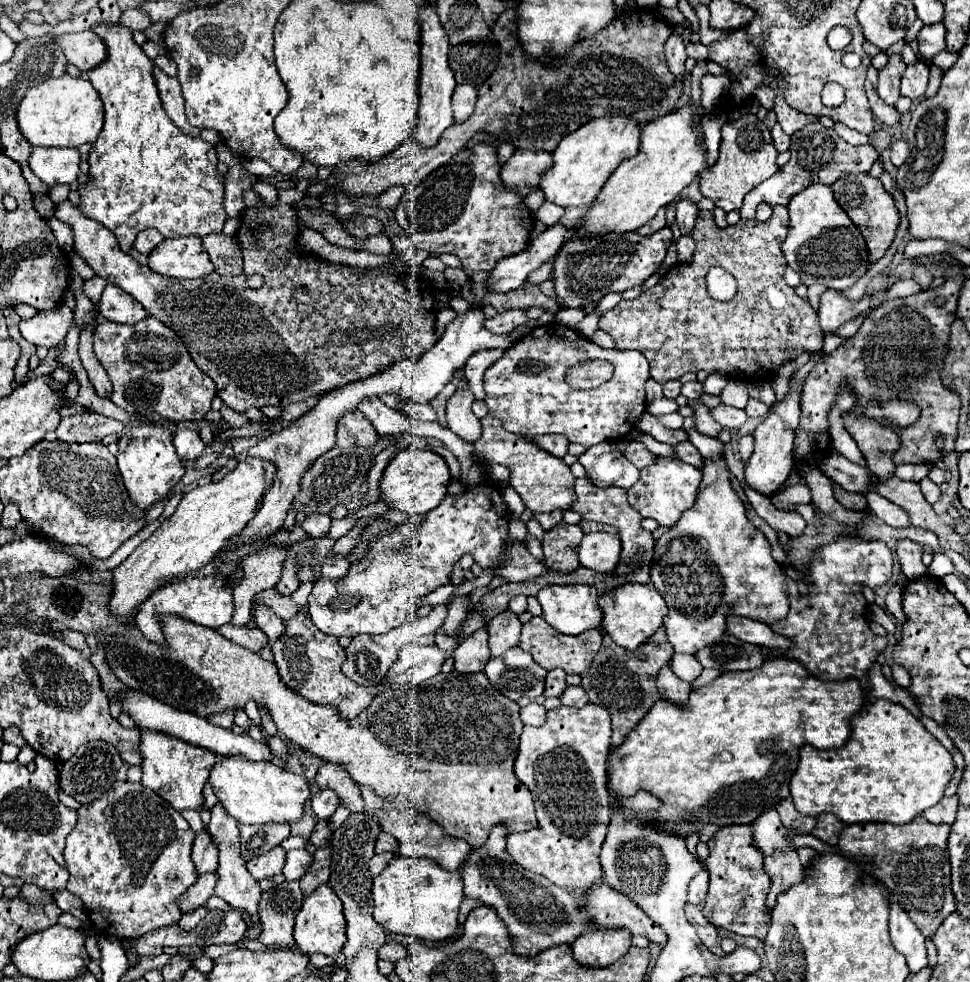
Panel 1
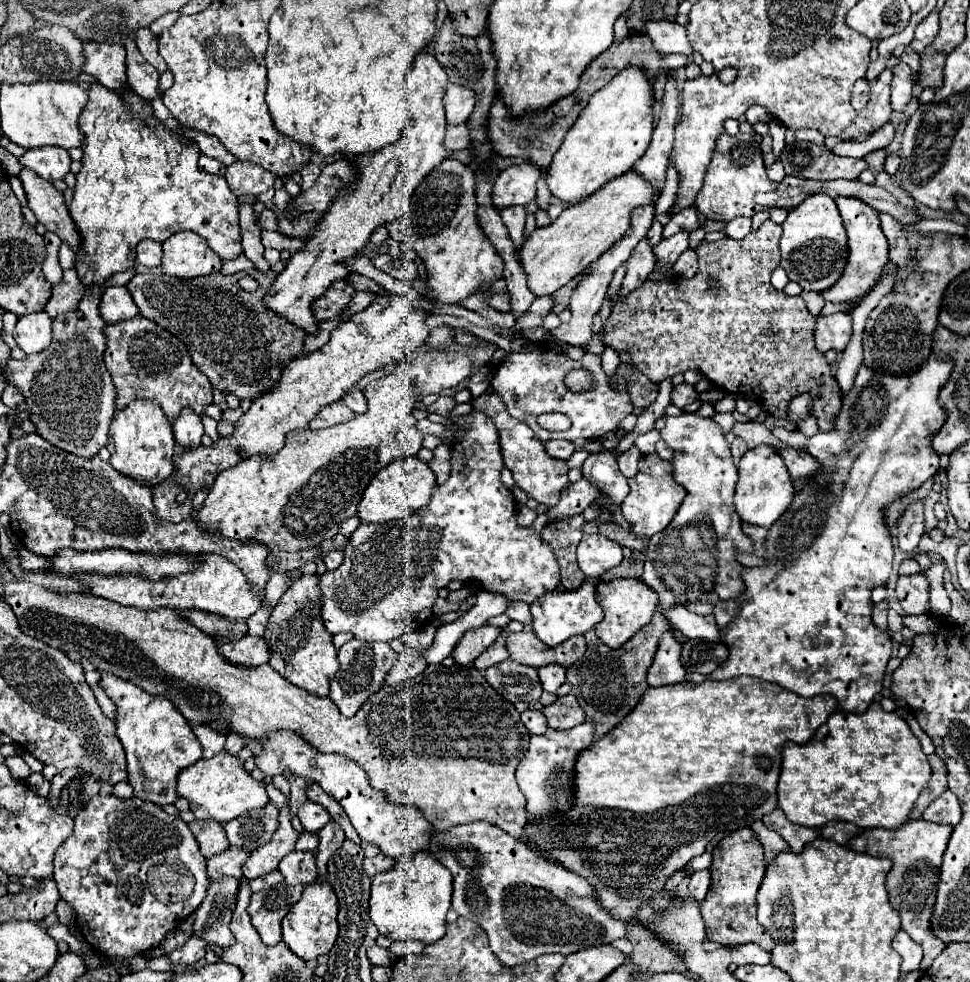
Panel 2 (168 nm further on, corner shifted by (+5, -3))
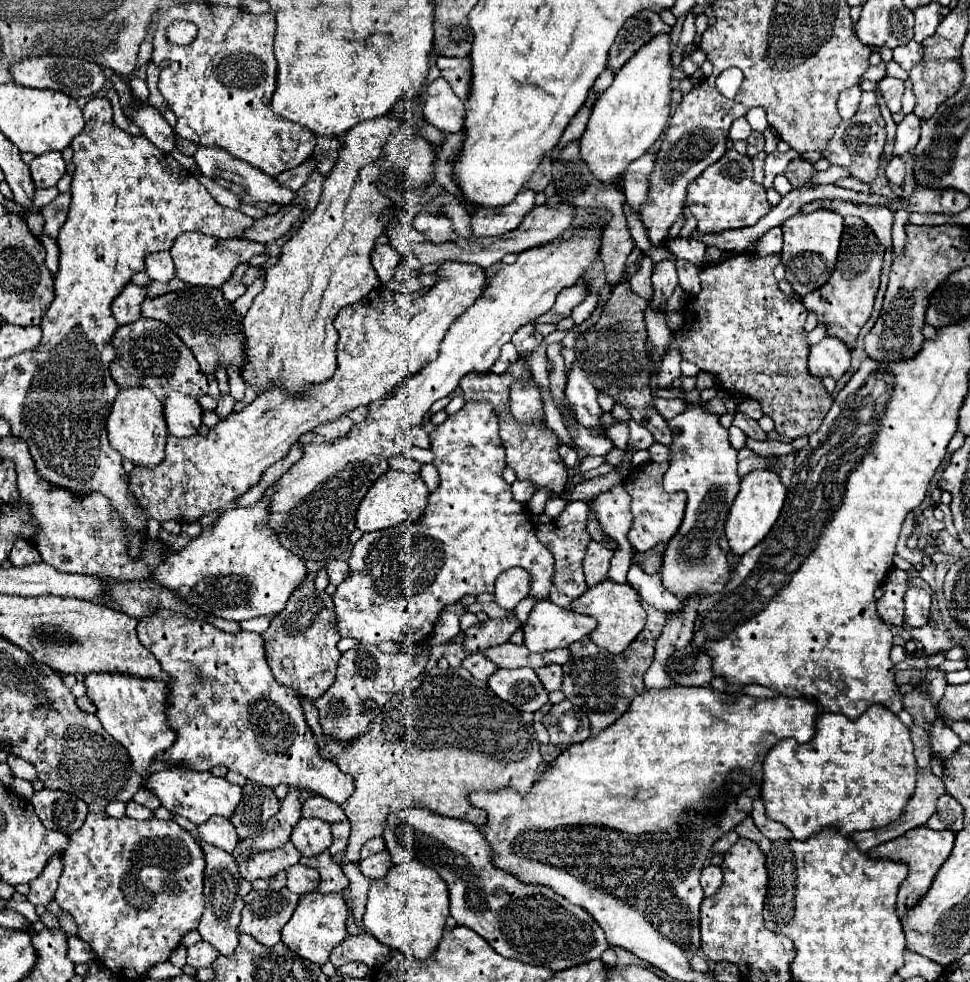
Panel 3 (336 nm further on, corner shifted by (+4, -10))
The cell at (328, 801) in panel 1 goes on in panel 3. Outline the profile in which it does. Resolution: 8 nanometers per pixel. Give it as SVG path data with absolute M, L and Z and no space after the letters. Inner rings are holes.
M302 818L294 826L290 840L300 850L302 856L316 856L324 852L332 842L330 824L320 818Z

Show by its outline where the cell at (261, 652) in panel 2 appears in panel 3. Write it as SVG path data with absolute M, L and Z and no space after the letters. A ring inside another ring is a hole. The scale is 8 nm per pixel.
M160 612L138 624L138 638L174 678L168 686L168 714L170 726L178 732L178 742L160 760L182 762L200 772L226 766L250 782L270 788L288 784L338 804L352 796L356 790L354 778L334 762L320 758L300 710L300 696L272 676L260 634L246 630L228 634L208 622Z

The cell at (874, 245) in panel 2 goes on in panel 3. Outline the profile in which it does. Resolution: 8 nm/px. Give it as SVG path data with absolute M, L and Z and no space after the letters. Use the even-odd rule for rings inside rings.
M856 216L844 218L842 248L832 278L824 284L824 288L802 298L806 310L816 312L818 322L826 324L828 334L842 338L848 344L848 348L854 348L860 328L866 324L866 320L872 314L874 298L880 284L882 258L884 258L884 246L880 246L876 234L868 228L868 224Z

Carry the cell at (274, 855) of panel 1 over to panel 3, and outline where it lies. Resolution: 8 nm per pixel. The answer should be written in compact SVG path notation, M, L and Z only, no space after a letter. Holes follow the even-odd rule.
M288 842L288 844L284 844L284 846L278 848L278 850L254 854L252 860L240 868L240 874L242 874L242 878L248 880L248 882L254 882L254 880L258 880L258 878L272 878L272 876L276 876L278 872L286 870L288 866L296 864L300 858L302 858L302 856L300 856L300 852L296 850L296 846L294 846L292 842Z

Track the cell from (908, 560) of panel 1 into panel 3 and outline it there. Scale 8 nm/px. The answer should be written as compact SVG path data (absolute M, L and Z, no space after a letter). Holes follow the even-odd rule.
M892 568L884 580L884 596L876 600L880 618L886 624L904 624L904 594L906 594L908 574L904 570Z

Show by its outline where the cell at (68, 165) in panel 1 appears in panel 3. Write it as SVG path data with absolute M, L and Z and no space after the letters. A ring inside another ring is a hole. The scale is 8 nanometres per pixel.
M48 152L48 154L36 156L30 162L30 172L32 172L32 168L34 168L34 186L36 188L56 186L56 182L66 174L66 164L64 164L60 152Z

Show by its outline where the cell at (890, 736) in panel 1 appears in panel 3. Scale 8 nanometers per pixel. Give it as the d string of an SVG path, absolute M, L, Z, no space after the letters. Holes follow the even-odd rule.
M872 704L858 720L848 720L844 718L844 714L820 714L818 718L818 726L816 726L816 738L812 738L812 742L808 744L798 744L796 740L784 740L784 742L778 742L768 758L764 760L764 786L762 786L762 802L766 806L766 814L772 818L772 820L778 820L782 822L792 834L796 840L808 840L810 836L822 832L824 828L834 828L836 832L848 836L856 830L872 830L872 828L882 828L882 826L888 826L892 824L896 818L900 818L904 806L908 804L908 800L912 798L914 794L914 786L916 786L916 772L918 772L918 766L916 766L916 758L914 758L914 746L912 746L912 740L910 740L910 730L900 722L900 718L896 714L892 714L888 708L880 706L880 704Z

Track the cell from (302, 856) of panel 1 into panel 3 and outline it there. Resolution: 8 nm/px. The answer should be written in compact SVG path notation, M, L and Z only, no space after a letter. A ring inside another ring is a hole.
M294 864L290 868L286 868L286 876L288 876L288 890L296 892L296 894L308 894L314 892L320 884L320 874L314 868L302 866L302 864Z

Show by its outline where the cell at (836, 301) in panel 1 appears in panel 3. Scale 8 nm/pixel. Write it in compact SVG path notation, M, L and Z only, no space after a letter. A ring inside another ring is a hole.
M826 336L810 348L808 370L818 378L832 376L838 380L850 368L850 348L840 338Z

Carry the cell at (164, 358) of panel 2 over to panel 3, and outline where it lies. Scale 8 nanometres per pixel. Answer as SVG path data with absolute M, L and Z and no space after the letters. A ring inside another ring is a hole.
M140 318L138 322L124 324L112 336L112 344L116 350L116 358L110 364L110 374L120 390L148 388L156 394L160 402L166 400L168 392L182 392L192 398L208 392L208 378L200 370L196 358L184 346L184 342L176 334L172 334L172 330L168 330L162 322Z

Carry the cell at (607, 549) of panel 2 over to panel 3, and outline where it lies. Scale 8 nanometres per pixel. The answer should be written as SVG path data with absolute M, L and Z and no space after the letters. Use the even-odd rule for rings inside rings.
M590 542L588 550L586 550L586 558L584 558L584 576L588 586L596 586L598 582L606 580L606 572L610 566L614 552L608 550L606 546L598 544L598 542Z

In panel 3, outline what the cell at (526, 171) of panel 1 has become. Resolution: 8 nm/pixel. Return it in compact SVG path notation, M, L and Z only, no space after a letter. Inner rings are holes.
M524 188L510 204L496 208L480 208L472 216L472 236L498 236L520 226L522 218L534 208L536 192Z

